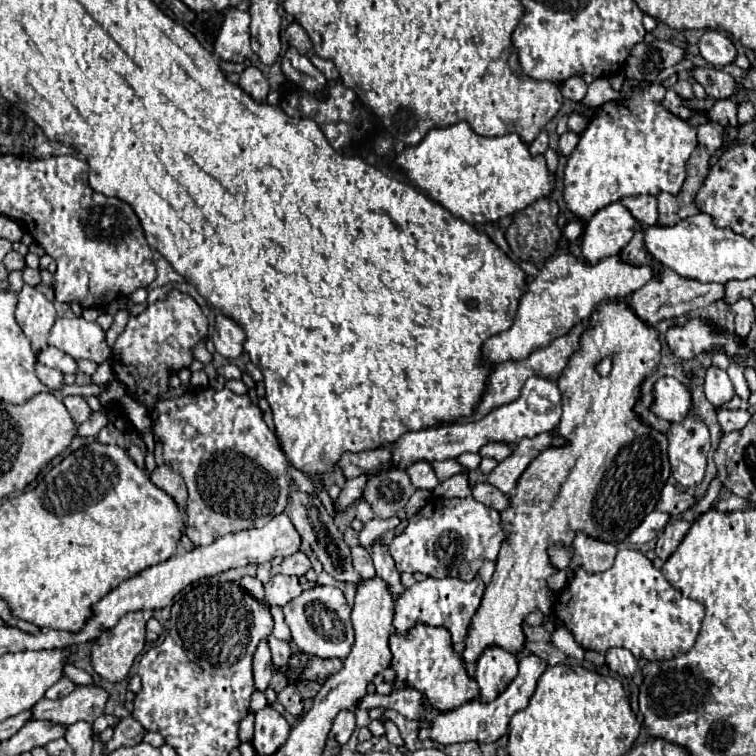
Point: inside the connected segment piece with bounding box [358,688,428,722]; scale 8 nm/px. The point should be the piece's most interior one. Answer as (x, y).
(408, 702)

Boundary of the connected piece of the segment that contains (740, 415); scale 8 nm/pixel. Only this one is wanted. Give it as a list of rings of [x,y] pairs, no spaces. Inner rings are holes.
[[[720,410],[718,412],[718,422],[722,432],[734,432],[738,428],[746,426],[746,420],[750,420],[750,412],[748,410]]]

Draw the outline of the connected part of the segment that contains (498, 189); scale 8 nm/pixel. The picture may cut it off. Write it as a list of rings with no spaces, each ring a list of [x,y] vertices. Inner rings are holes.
[[[468,122],[430,130],[418,146],[400,152],[392,164],[408,172],[412,184],[426,190],[432,200],[468,224],[494,222],[524,210],[538,198],[548,196],[556,184],[546,158],[542,154],[532,156],[518,134],[486,138],[478,136]]]

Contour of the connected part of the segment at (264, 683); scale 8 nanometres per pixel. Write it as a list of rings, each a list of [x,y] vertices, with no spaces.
[[[262,640],[254,654],[254,686],[256,690],[264,692],[272,678],[272,662],[270,662],[270,648],[268,642]]]

